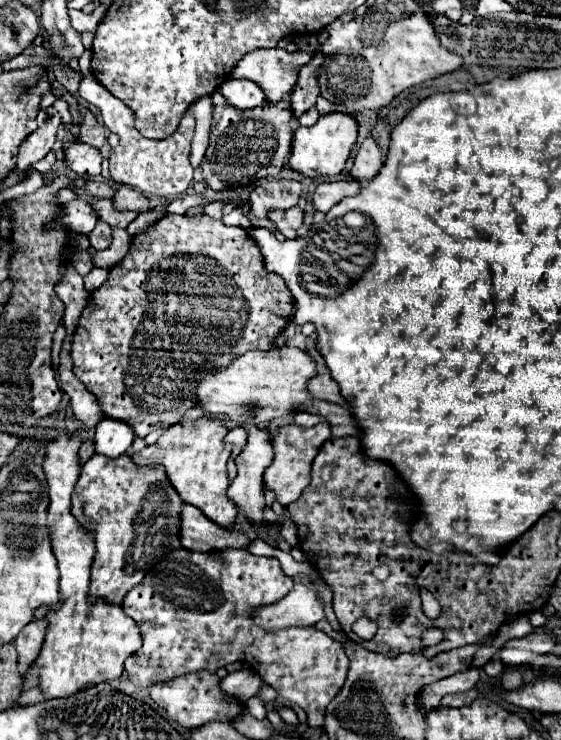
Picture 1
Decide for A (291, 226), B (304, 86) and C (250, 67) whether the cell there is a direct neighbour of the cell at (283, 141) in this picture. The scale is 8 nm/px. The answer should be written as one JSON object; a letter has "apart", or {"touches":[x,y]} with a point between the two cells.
{"A":"apart","B":{"touches":[291,108]},"C":{"touches":[279,100]}}

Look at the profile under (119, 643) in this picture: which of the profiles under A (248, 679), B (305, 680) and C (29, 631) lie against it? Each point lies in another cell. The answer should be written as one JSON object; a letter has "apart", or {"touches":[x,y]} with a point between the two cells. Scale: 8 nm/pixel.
{"A":"apart","B":{"touches":[139,635]},"C":{"touches":[40,647]}}

